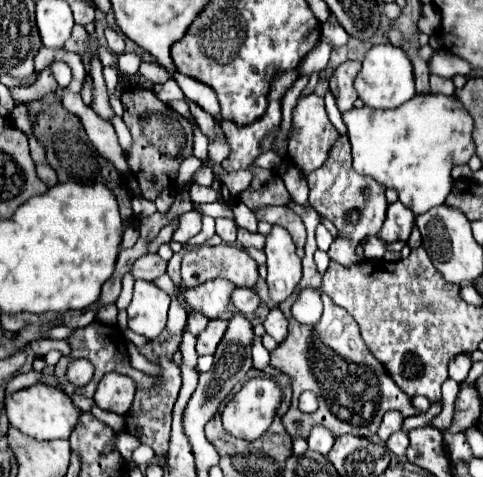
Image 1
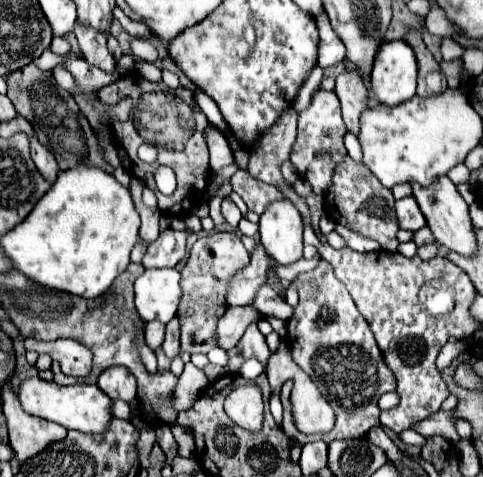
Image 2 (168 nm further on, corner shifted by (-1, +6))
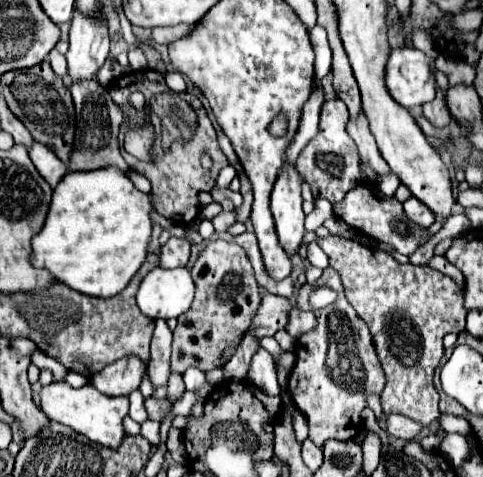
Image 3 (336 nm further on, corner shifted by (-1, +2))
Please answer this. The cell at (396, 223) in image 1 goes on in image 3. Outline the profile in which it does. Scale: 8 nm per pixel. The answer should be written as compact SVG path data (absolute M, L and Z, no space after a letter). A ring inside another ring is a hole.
M413 196L403 202L403 210L405 210L407 218L409 218L411 222L415 222L417 226L421 226L421 228L429 228L429 226L435 222L435 216L429 212L429 208L427 208L425 204L421 204L421 202L419 202L417 198L413 198Z

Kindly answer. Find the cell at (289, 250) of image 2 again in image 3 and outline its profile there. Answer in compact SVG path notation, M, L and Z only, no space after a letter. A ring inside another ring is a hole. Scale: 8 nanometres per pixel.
M295 166L283 170L271 192L271 214L281 248L287 254L295 254L303 242L303 208L301 208L301 176Z

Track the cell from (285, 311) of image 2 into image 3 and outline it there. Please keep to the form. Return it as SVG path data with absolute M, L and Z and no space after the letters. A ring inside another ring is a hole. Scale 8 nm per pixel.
M293 308L289 312L289 322L285 326L285 330L293 336L299 338L305 330L311 330L315 326L315 314L313 312L303 312L299 308Z

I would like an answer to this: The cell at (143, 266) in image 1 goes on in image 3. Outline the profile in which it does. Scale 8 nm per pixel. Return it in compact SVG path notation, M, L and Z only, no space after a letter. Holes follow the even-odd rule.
M169 238L167 244L161 246L159 254L159 266L161 268L181 268L189 260L189 248L185 238Z

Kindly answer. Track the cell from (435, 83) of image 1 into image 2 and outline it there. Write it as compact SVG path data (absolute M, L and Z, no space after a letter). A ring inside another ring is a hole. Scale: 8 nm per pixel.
M451 60L451 62L441 62L441 70L447 76L449 88L459 88L461 82L461 72L463 72L463 62L461 60Z

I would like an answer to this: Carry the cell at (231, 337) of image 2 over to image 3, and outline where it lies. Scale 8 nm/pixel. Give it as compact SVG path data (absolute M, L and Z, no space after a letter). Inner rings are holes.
M267 292L261 298L261 306L257 308L257 314L253 316L253 322L251 322L247 332L253 334L255 338L273 336L277 330L285 328L291 308L293 306L289 304L287 298L281 298L281 296Z

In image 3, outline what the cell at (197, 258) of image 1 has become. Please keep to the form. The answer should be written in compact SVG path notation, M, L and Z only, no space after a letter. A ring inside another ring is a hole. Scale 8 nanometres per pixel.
M209 242L199 252L191 268L191 276L195 282L195 298L191 308L177 318L179 324L173 332L171 370L179 374L183 374L189 366L199 370L223 366L239 346L261 302L261 288L253 276L247 252L235 242Z

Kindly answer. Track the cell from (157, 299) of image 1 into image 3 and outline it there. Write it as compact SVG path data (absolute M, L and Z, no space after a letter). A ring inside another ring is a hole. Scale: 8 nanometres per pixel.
M187 268L151 270L137 292L137 306L153 320L169 320L189 310L193 300L193 280Z

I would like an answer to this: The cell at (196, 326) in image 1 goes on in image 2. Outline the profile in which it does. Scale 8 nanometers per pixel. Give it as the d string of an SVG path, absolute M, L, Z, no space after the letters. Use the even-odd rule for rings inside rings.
M173 318L167 324L167 332L165 332L165 342L163 342L163 352L169 360L175 360L179 356L179 320Z

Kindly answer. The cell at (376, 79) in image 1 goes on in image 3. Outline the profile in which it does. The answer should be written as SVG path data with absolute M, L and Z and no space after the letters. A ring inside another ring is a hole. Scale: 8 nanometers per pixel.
M411 46L391 50L385 86L391 98L405 108L431 102L435 98L435 76L429 58Z

